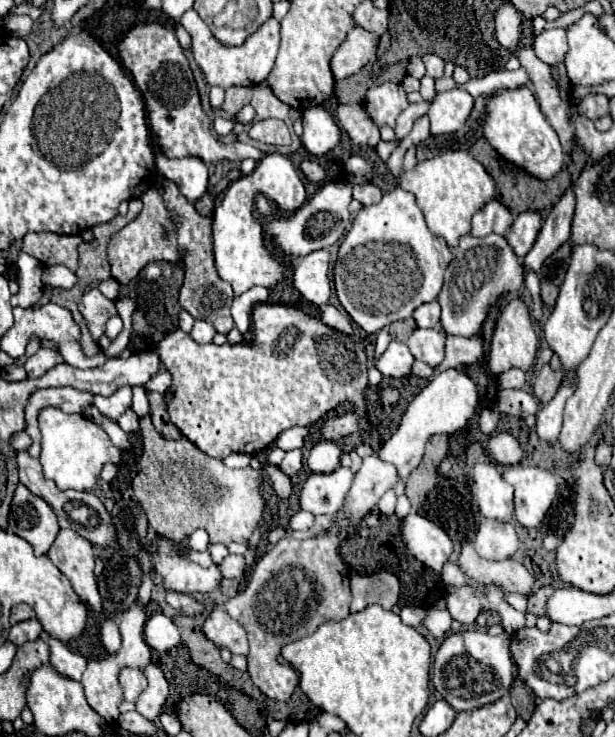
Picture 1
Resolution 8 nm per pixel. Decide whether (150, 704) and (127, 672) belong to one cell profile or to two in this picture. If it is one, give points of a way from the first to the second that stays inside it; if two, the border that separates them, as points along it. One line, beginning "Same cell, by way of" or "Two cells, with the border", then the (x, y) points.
Two cells, with the border (135, 703), (138, 700), (138, 697), (148, 688), (147, 677), (146, 675), (144, 675), (144, 672), (141, 670), (141, 667)

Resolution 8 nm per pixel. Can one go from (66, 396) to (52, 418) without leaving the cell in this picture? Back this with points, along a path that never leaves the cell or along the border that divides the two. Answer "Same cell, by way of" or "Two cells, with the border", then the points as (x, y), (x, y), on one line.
Two cells, with the border (39, 459), (41, 453), (41, 433), (37, 422), (39, 414), (48, 407), (55, 407), (67, 414), (81, 414)

